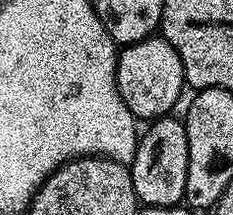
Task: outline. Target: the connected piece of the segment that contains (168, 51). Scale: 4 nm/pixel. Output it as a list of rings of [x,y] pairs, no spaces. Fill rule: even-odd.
[[[162,36],[144,38],[123,47],[116,60],[116,87],[137,120],[155,120],[171,115],[178,96],[186,89],[178,52]]]

